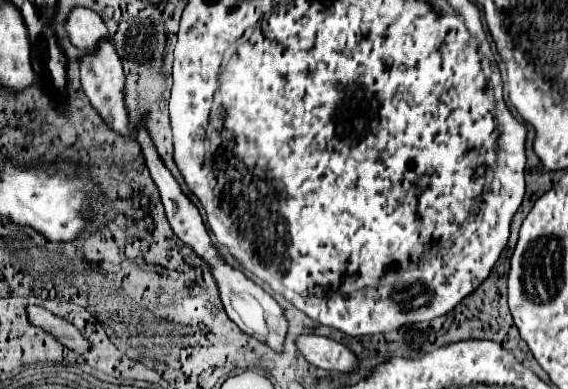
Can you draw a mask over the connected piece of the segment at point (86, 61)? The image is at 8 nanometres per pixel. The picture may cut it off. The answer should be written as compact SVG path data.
M98 43L98 51L90 51L82 55L80 61L80 79L82 79L82 89L94 109L102 115L102 119L118 133L128 135L128 119L126 119L126 109L122 103L124 95L124 73L122 73L122 63L114 51L112 43Z

